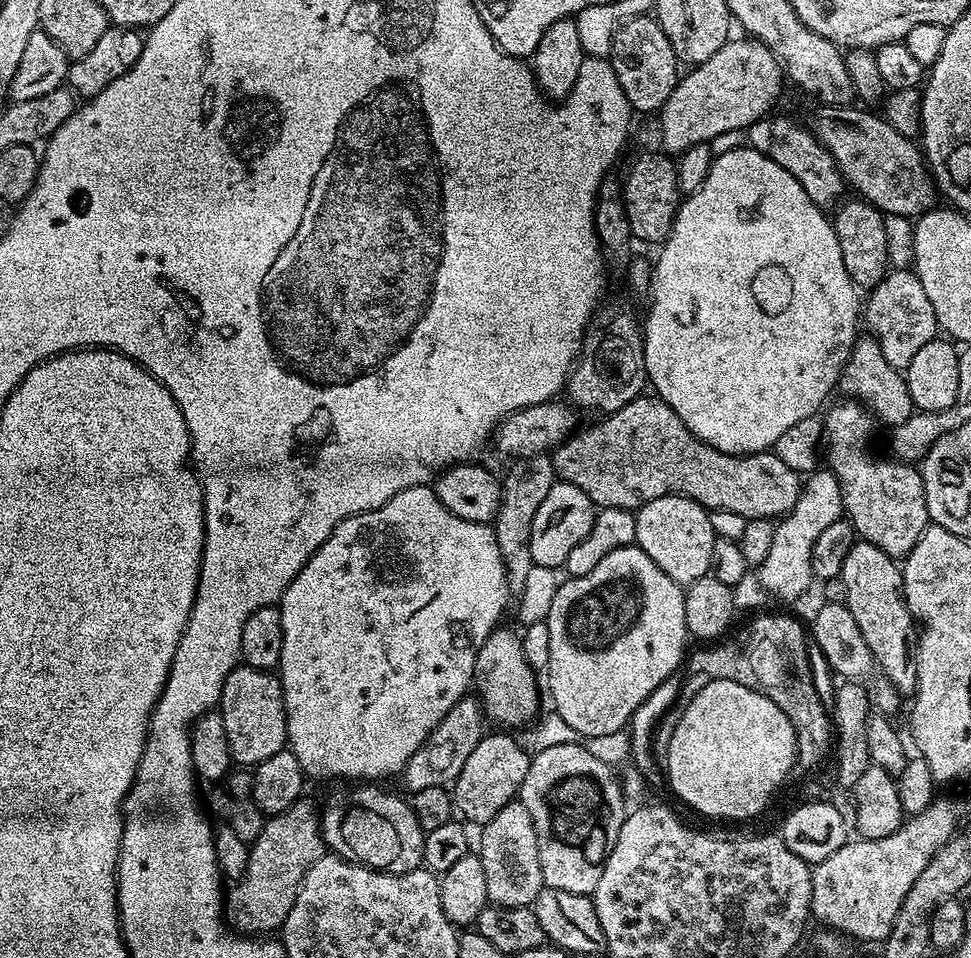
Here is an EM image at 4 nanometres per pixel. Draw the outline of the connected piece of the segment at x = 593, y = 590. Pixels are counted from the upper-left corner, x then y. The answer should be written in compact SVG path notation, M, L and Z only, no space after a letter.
M635 546L614 550L614 554L606 554L606 558L602 558L602 562L598 562L598 566L594 566L594 570L590 570L590 574L565 579L561 583L558 594L554 594L554 603L550 605L550 614L546 623L550 630L550 662L546 669L546 675L548 675L546 692L547 695L548 692L552 695L553 706L551 707L554 712L560 715L568 726L572 726L582 738L590 735L614 734L627 729L629 727L628 719L675 674L679 664L681 667L686 656L684 643L689 643L690 640L686 626L684 588L676 584L674 578L670 578L670 574L666 574L666 570L658 570L658 565L655 564L654 558L650 558L650 554L646 554L641 548Z

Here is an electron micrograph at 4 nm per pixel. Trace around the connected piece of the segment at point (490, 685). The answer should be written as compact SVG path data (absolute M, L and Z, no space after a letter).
M496 627L488 635L486 642L482 642L482 646L478 650L478 658L474 662L474 674L472 675L474 692L480 704L483 705L485 717L491 723L493 720L496 726L504 726L500 724L524 724L523 726L528 726L537 719L536 711L540 708L540 692L542 696L542 688L541 685L540 688L536 685L537 669L532 668L530 662L526 662L523 639L517 633L515 636L510 629L504 627Z

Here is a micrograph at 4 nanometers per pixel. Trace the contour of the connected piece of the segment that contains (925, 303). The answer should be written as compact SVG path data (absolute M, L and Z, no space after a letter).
M908 268L889 271L882 282L870 289L862 304L862 320L865 325L868 323L867 331L878 342L886 362L901 370L907 370L914 354L938 336L934 306L930 306L930 298L926 298L926 290L915 271Z

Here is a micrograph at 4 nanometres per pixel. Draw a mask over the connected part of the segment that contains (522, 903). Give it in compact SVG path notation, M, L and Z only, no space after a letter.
M519 800L507 803L488 824L481 827L480 832L478 855L486 875L489 901L504 908L531 907L546 885L538 855L538 838L529 810Z

